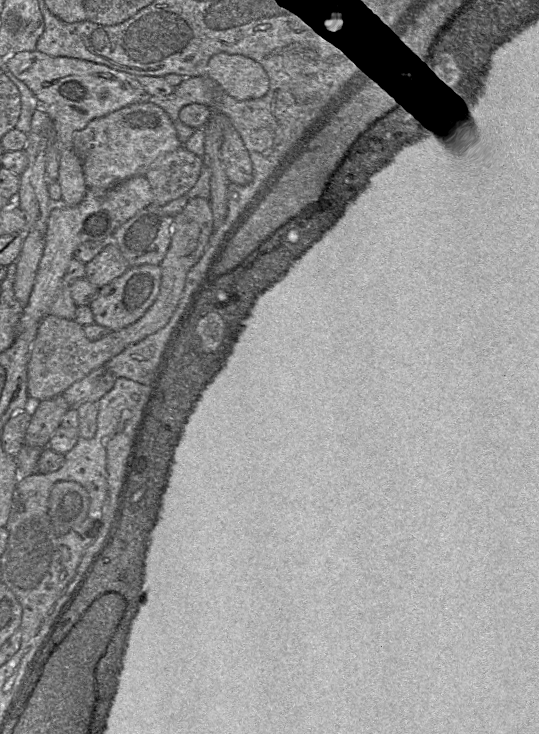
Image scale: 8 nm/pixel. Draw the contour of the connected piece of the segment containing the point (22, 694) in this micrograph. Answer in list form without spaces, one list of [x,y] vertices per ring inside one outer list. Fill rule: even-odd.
[[[80,617],[72,626],[68,628],[67,632],[64,635],[62,635],[61,638],[55,644],[51,644],[52,642],[52,631],[51,631],[46,641],[33,656],[32,660],[30,661],[27,667],[22,683],[14,698],[14,700],[18,700],[19,705],[21,705],[21,710],[23,709],[28,697],[32,694],[38,680],[42,676],[45,665],[48,662],[54,649],[64,640],[64,638],[79,623],[79,621]]]

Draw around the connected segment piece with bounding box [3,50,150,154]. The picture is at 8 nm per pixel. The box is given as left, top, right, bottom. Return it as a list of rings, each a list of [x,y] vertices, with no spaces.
[[[38,50],[20,52],[8,58],[3,58],[12,74],[34,93],[41,108],[43,108],[53,121],[57,133],[59,154],[63,149],[72,148],[73,134],[82,130],[93,119],[106,116],[116,110],[136,103],[145,102],[146,93],[137,80],[137,76],[116,71],[102,64],[90,61],[69,58],[53,57]]]

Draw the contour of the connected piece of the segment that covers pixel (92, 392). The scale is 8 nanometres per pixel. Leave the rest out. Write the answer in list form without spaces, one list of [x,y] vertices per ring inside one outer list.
[[[104,366],[91,371],[84,378],[74,382],[61,395],[70,408],[86,402],[98,402],[110,389],[116,377]]]

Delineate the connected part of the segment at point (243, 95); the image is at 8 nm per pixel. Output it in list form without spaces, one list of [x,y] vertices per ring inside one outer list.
[[[213,55],[206,76],[236,100],[258,99],[268,90],[268,78],[262,66],[243,55]]]

